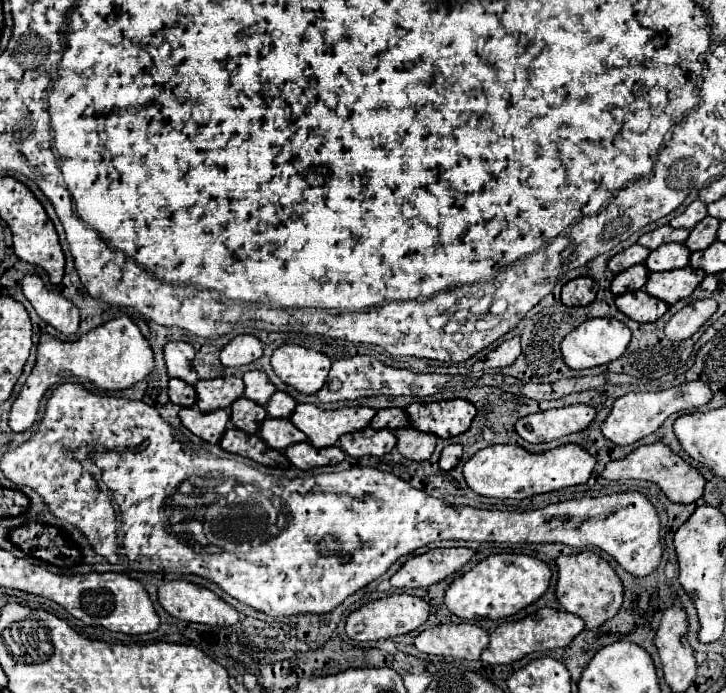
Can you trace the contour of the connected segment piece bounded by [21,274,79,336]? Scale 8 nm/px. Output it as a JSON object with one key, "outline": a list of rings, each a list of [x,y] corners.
{"outline":[[[25,276],[21,286],[23,296],[31,302],[43,322],[47,322],[65,336],[71,336],[79,330],[79,310],[61,294],[47,290],[39,276]]]}

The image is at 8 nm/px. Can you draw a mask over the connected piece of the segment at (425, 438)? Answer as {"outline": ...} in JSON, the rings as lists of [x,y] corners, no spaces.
{"outline":[[[411,426],[407,428],[399,428],[393,432],[397,436],[397,450],[399,454],[403,454],[409,460],[429,460],[431,452],[435,450],[435,434],[423,434]]]}

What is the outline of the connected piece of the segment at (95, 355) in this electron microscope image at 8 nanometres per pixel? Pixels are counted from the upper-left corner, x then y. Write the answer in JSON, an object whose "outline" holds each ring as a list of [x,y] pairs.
{"outline":[[[129,316],[109,320],[107,324],[97,326],[95,330],[87,332],[75,342],[61,342],[57,338],[51,338],[49,334],[43,334],[37,346],[35,368],[27,378],[25,386],[21,388],[17,400],[13,402],[13,408],[9,414],[9,426],[13,432],[29,430],[37,420],[41,398],[51,386],[57,386],[63,378],[69,378],[69,376],[85,378],[95,388],[103,392],[111,392],[111,390],[125,390],[135,386],[153,368],[155,368],[153,350],[149,342],[143,338],[137,324],[133,324]]]}

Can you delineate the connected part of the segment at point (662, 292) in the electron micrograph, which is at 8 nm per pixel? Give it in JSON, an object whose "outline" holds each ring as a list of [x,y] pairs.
{"outline":[[[685,266],[683,270],[669,270],[659,274],[649,274],[645,284],[647,292],[655,298],[661,298],[667,304],[673,304],[685,296],[689,296],[705,276],[703,270]]]}

